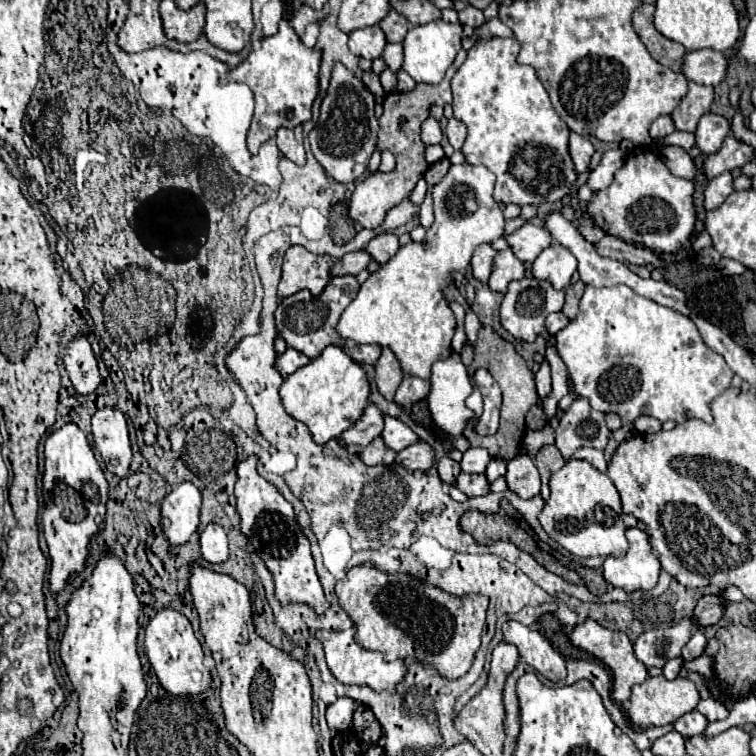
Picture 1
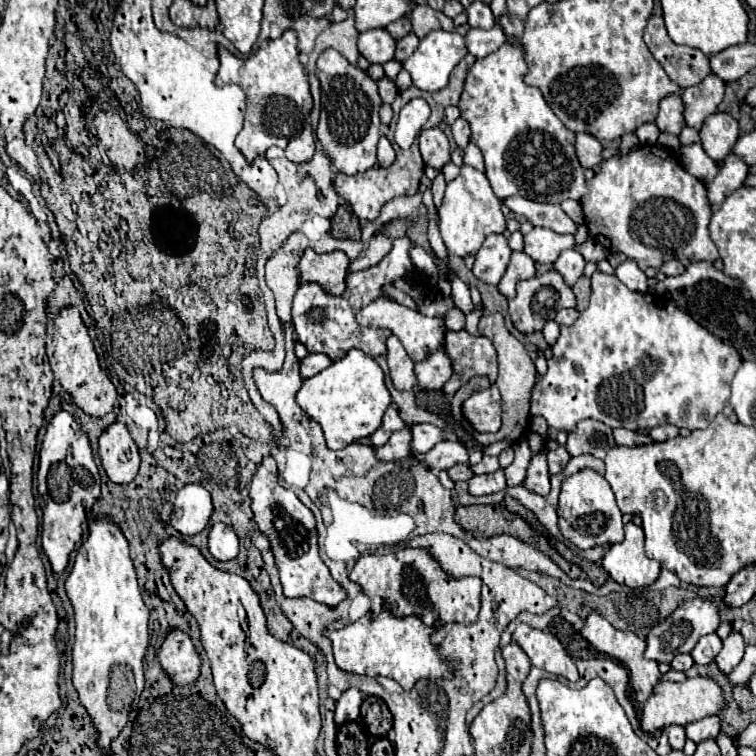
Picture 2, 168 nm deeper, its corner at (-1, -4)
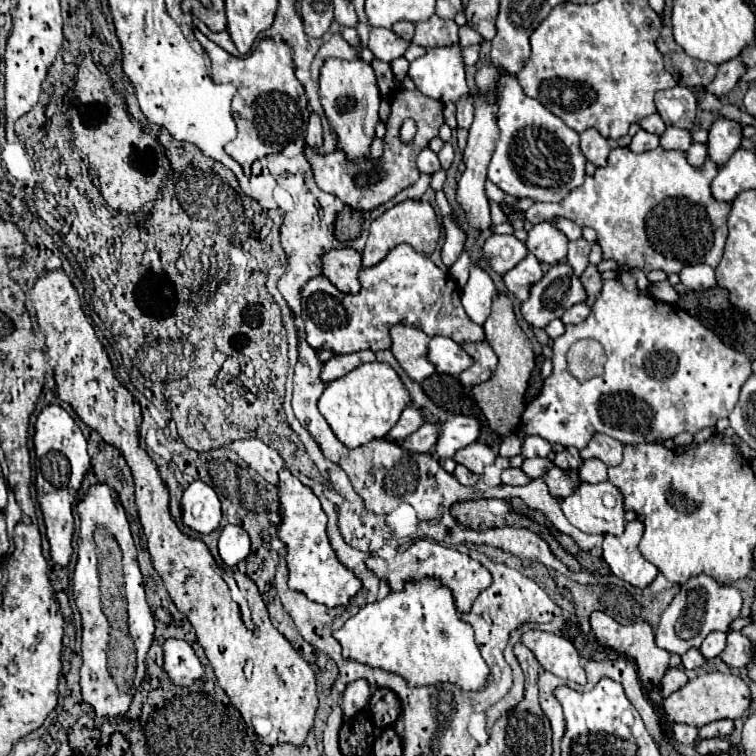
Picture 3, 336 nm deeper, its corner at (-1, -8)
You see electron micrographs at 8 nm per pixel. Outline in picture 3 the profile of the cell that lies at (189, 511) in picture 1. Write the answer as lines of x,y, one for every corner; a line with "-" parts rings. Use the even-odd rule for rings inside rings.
193,481
181,499
183,523
199,533
211,533
221,523
221,501
213,487

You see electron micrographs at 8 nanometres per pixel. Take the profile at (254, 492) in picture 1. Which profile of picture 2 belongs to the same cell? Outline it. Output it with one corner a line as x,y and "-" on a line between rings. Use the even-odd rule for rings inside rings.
271,455
263,457
261,465
249,483
251,511
259,525
259,531
269,539
275,563
279,569
285,597
311,597
323,605
337,607
347,595
341,585
331,577
329,569
317,551
317,531
313,513
297,499
297,495
277,481
277,463

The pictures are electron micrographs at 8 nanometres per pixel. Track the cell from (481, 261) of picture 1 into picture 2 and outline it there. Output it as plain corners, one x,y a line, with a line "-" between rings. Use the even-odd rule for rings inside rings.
489,235
475,255
473,275
489,285
497,285
509,263
511,249
503,235

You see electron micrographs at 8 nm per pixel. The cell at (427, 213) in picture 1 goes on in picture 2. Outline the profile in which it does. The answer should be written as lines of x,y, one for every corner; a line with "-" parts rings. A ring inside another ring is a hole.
439,171
439,175
433,179
433,187
431,187
431,191
433,191
433,203
435,203
435,207
439,207
441,205
441,201
443,201
443,193
445,193
445,179
443,179
443,173

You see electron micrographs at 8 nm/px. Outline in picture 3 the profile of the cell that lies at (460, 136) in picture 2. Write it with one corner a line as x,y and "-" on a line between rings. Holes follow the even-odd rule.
467,95
467,97
461,97
457,101
457,127
465,127
465,129
471,127
473,101
475,101
475,95

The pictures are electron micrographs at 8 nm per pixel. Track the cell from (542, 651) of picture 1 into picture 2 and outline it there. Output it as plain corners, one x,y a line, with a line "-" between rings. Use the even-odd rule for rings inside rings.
519,623
513,631
513,641
527,653
535,667
573,683
579,679
575,663
565,653
559,639
553,637
549,631
539,631
525,623

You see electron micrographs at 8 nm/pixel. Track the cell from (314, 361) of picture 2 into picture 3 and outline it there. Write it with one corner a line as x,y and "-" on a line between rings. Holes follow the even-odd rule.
359,351
359,353
351,353
351,355
337,355
335,359
327,361
323,365
323,371
321,371
321,379
323,381
335,381
343,375
347,375
351,369
359,367
361,363
369,363
369,361
375,361
375,353
373,351

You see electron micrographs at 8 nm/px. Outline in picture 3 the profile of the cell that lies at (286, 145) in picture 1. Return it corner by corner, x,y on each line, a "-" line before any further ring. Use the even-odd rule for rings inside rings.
311,113
309,127
307,127
307,139
305,143
313,149
319,149
323,145
323,127
321,127
321,117
317,113

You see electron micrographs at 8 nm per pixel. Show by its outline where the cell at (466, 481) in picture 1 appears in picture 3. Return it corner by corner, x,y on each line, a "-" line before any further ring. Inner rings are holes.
505,469
501,475
503,483
507,485
527,485
531,479
523,473
523,469

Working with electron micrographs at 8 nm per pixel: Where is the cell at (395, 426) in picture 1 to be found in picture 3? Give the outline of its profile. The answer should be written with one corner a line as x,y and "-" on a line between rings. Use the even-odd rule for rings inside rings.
451,415
439,433
439,443
435,449
437,459
453,457
459,449
475,443
481,435
481,421
469,415

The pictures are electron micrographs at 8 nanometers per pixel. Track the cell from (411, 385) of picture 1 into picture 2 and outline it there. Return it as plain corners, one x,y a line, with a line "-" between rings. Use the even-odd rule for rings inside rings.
443,347
437,353
429,355
427,361
415,365
417,387
423,391
439,391
447,383
451,373
453,373
451,359

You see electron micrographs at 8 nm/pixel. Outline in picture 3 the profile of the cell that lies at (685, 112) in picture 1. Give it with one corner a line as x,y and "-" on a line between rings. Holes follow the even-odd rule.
735,57
723,65
719,65
717,69
717,77
713,79
713,83
707,87
707,91
711,91
713,95
721,97
725,93
729,93
737,81
741,79
741,75
747,71
745,63
743,63
743,57

